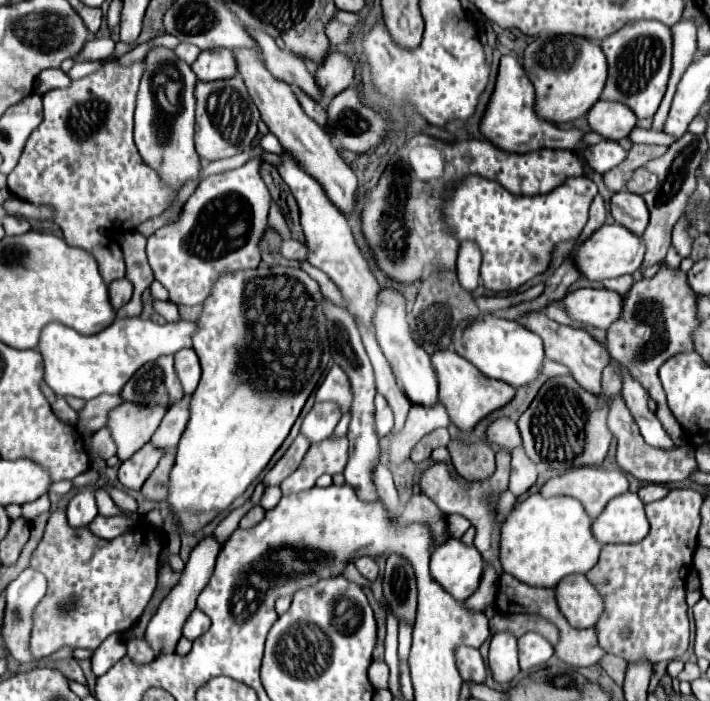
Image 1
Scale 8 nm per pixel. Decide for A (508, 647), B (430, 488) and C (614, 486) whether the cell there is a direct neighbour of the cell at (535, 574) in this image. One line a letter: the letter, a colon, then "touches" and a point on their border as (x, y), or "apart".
A: apart
B: touches (498, 548)
C: touches (571, 497)

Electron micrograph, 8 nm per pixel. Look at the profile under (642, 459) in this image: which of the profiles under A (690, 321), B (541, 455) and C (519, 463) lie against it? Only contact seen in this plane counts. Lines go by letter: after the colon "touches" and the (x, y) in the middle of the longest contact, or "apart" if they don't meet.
A: touches (681, 445)
B: touches (607, 416)
C: apart

